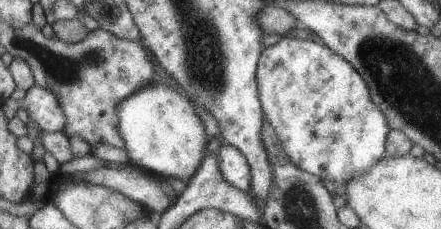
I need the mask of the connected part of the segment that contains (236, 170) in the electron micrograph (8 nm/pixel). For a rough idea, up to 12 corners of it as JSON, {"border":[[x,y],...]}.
{"border":[[223,144],[219,170],[231,186],[249,192],[251,170],[245,154]]}

